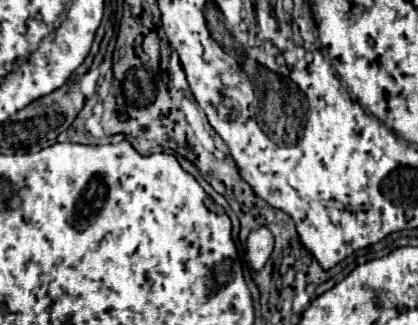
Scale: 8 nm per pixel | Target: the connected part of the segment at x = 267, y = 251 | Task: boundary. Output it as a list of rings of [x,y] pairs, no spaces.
[[[266,226],[258,227],[248,235],[248,259],[252,269],[264,267],[272,254],[273,245],[274,235]]]

